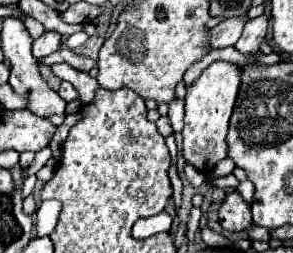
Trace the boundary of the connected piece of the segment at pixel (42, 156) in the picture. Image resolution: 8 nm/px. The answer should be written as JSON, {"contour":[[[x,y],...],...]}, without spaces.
{"contour":[[[46,146],[41,150],[36,152],[36,158],[34,158],[34,164],[32,166],[28,166],[24,172],[26,172],[26,176],[32,176],[32,174],[36,174],[46,162],[48,162],[48,158],[52,157],[52,150],[50,150],[50,146]]]}

